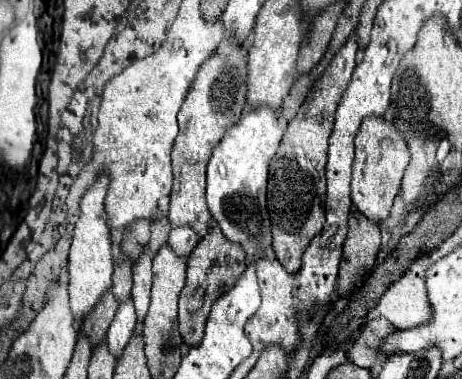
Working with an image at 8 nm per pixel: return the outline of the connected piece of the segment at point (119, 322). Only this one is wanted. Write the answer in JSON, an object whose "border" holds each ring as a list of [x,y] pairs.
{"border":[[[127,299],[119,303],[119,309],[107,329],[107,345],[115,357],[119,357],[129,343],[129,337],[133,335],[135,329],[135,307],[133,301]]]}

